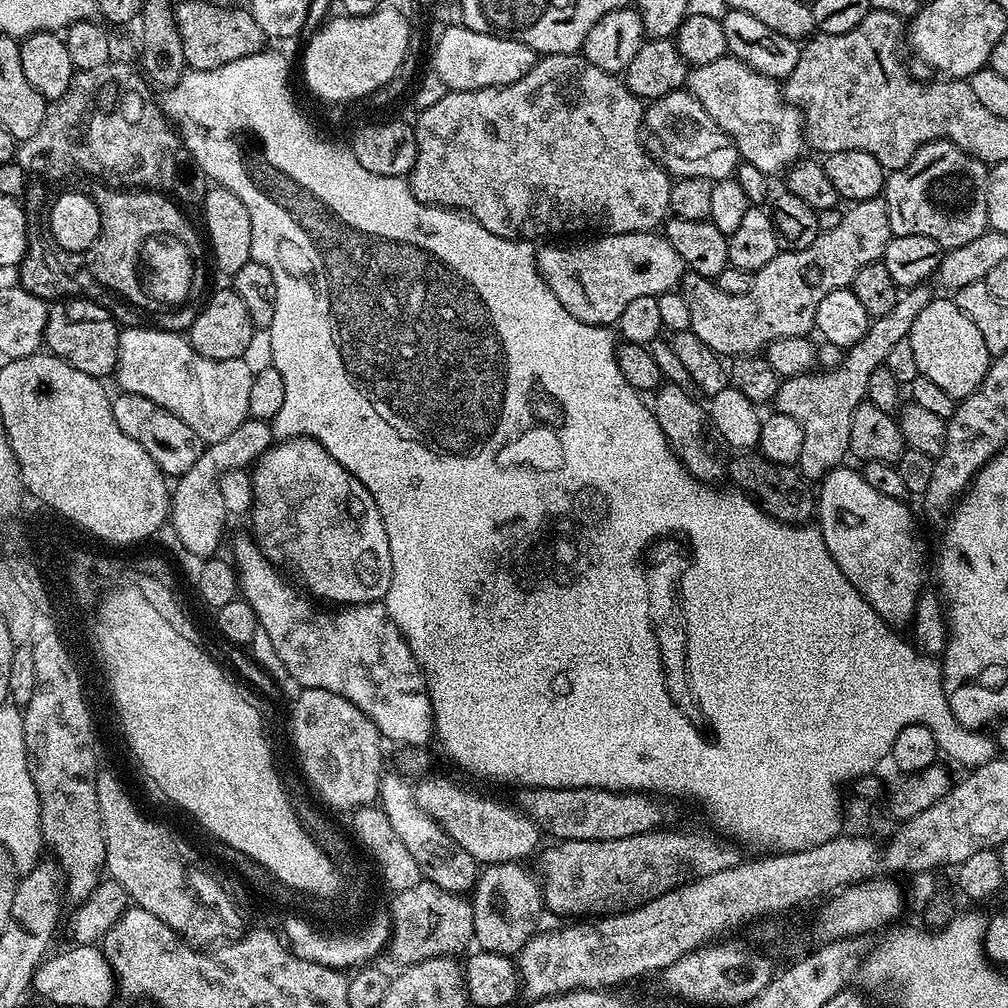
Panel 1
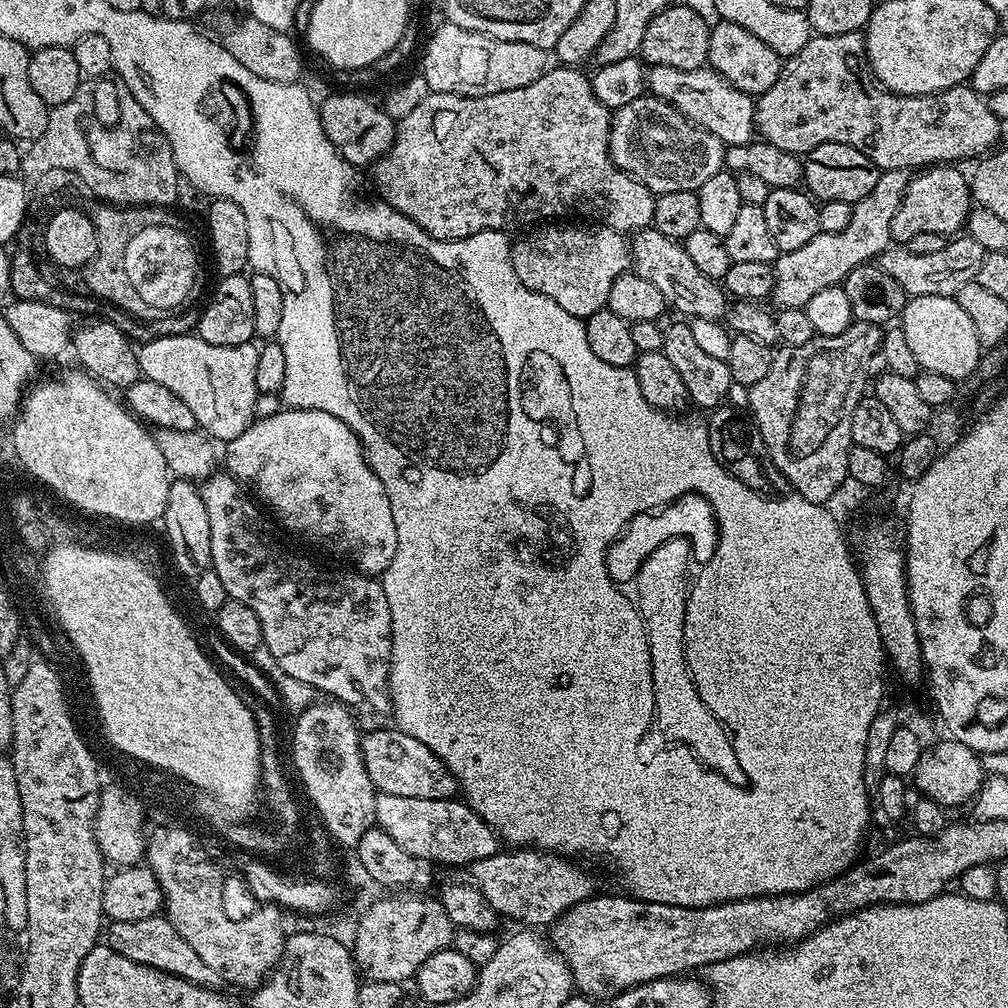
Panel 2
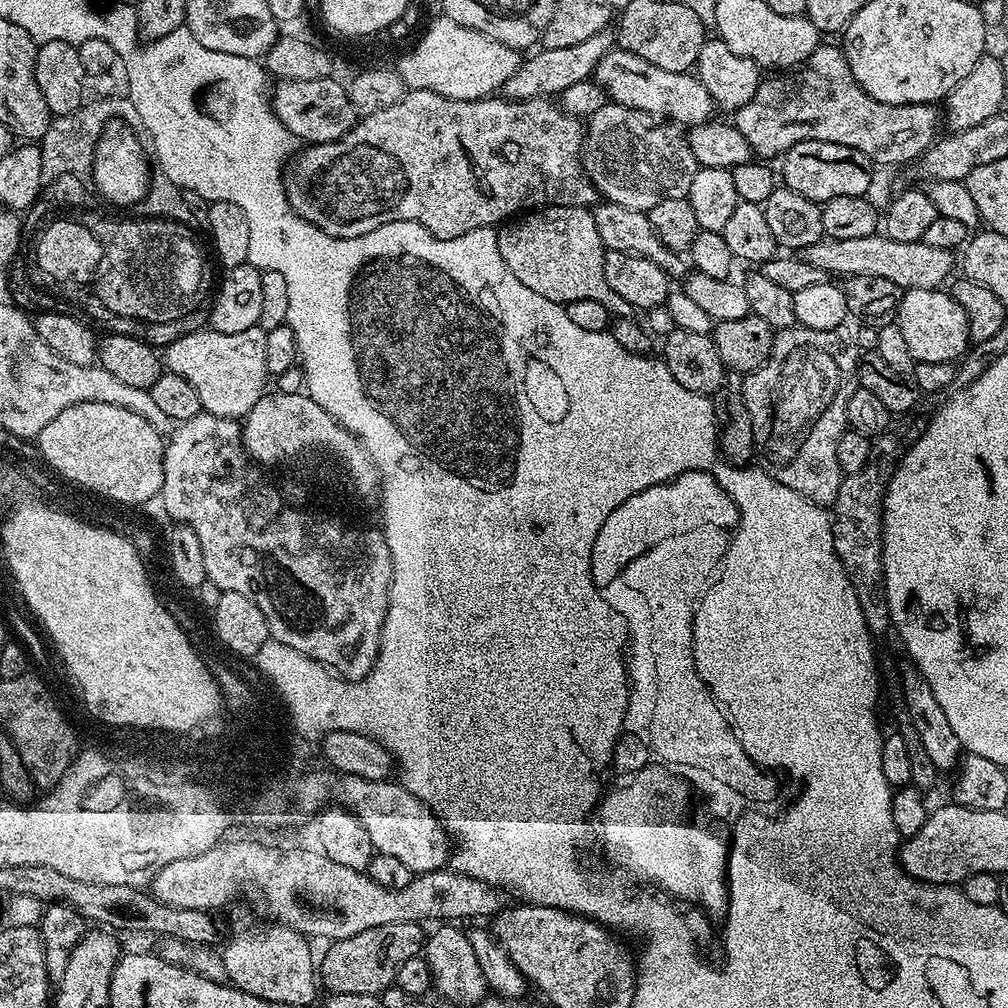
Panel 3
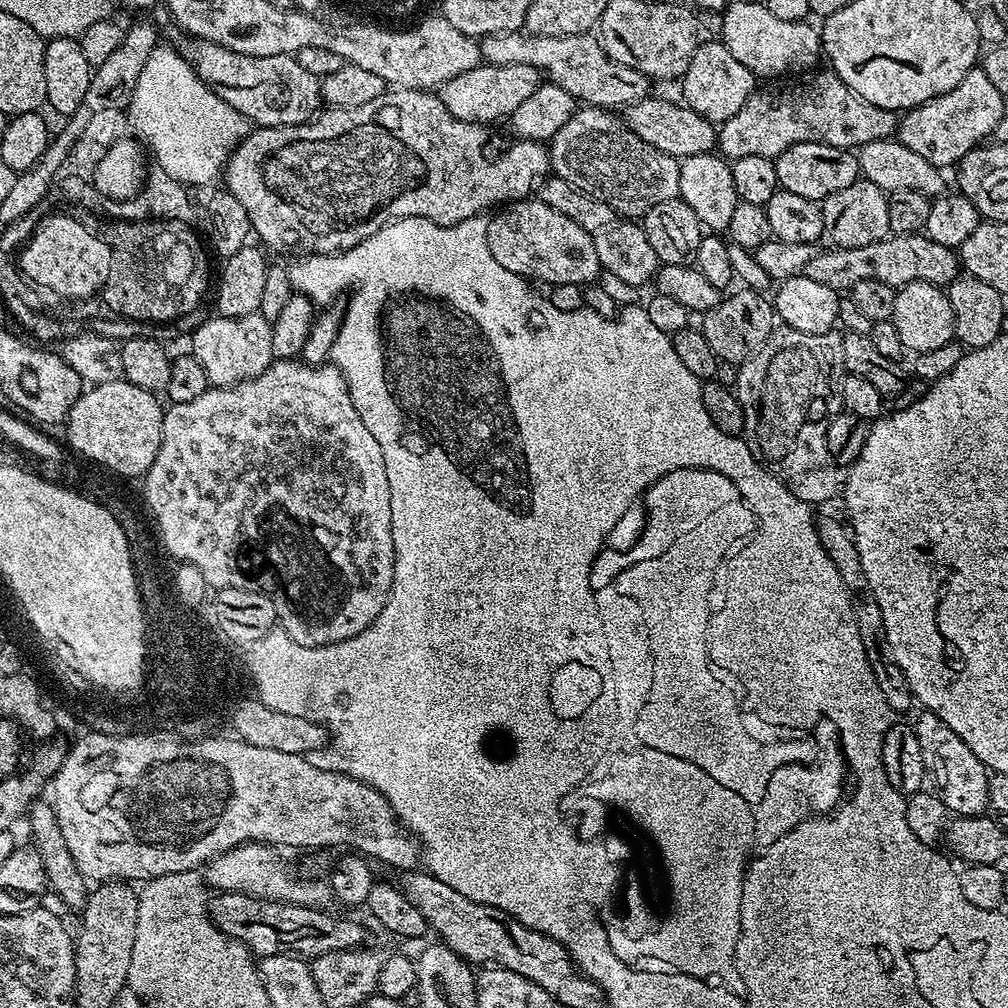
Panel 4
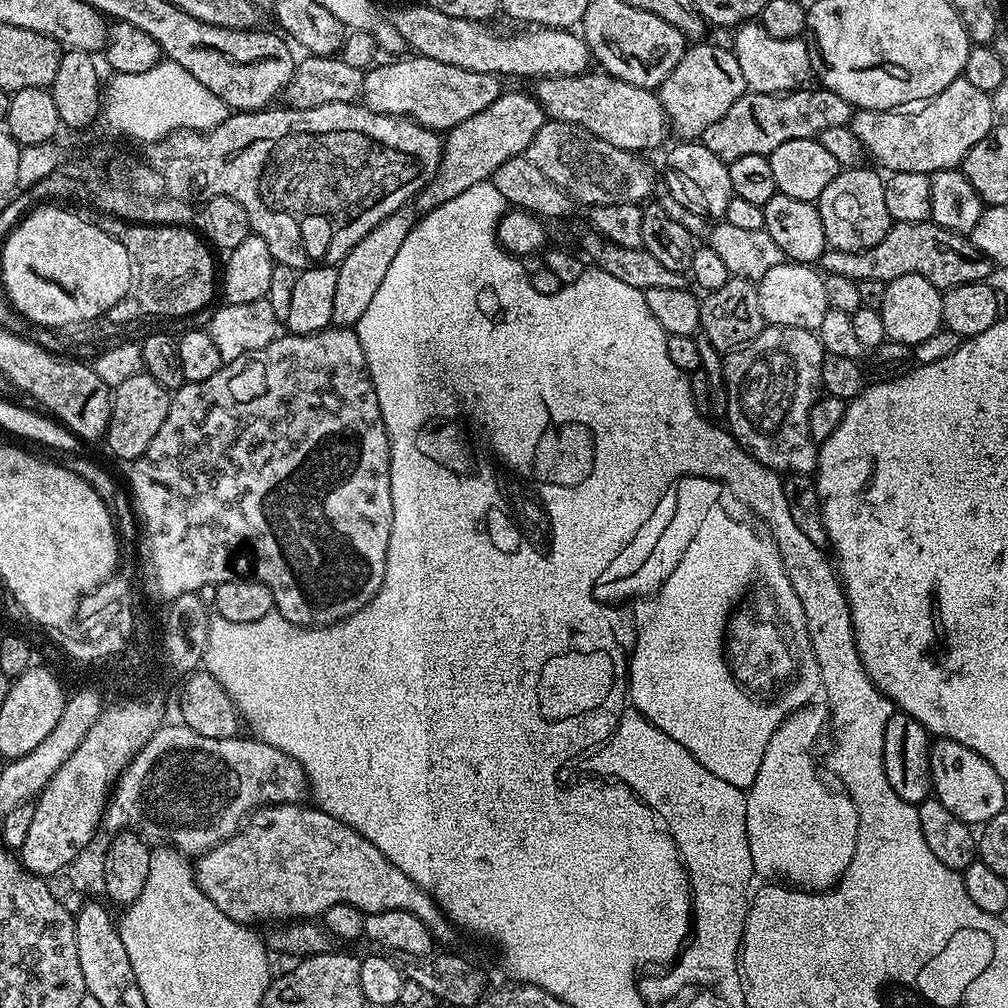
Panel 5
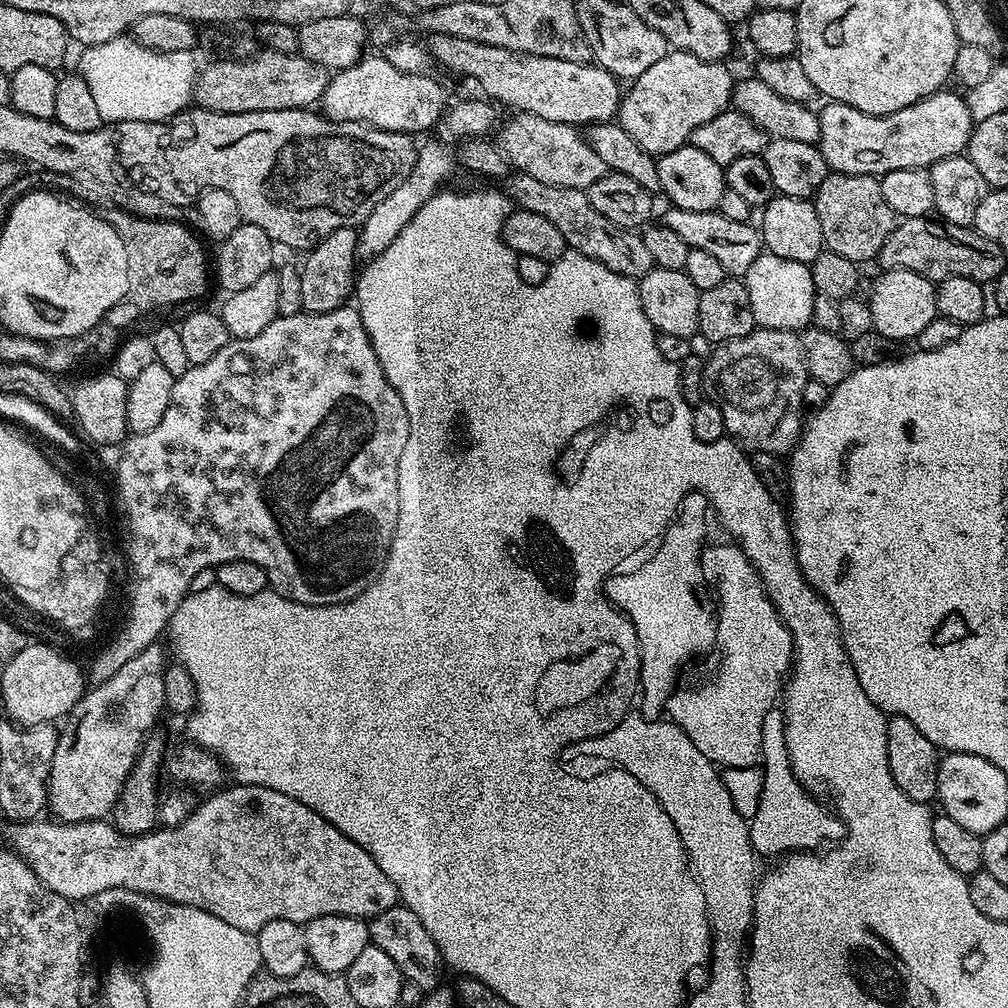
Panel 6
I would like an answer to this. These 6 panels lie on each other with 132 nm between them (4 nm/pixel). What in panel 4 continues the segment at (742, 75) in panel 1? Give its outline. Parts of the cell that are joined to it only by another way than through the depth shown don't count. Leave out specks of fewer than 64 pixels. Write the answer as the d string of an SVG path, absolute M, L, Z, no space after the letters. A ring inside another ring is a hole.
M495 32L479 41L486 64L525 64L534 66L551 83L562 86L581 105L620 110L649 95L650 81L638 70L611 60L595 35L534 36L518 32Z

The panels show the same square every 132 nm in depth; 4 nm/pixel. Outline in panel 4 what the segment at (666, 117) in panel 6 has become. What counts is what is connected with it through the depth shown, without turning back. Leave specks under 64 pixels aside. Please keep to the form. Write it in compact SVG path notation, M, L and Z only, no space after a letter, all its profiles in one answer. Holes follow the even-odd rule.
M704 42L697 48L694 58L690 58L690 66L682 77L683 84L683 103L702 114L702 118L719 126L742 110L746 98L750 98L753 88L757 87L758 80L750 70L746 70L746 66L742 66L742 62L738 62L738 58L734 58L734 54L730 54L724 43Z

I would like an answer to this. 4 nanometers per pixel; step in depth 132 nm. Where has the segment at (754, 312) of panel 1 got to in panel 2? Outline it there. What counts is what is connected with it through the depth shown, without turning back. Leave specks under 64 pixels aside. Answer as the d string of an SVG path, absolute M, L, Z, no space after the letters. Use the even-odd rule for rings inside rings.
M909 169L881 171L878 186L852 205L850 226L846 230L838 230L838 234L819 232L806 246L798 246L798 250L790 250L776 257L776 285L771 294L784 308L803 310L814 298L827 288L843 285L845 278L855 267L875 261L893 243L890 234L890 222L894 214L898 214L898 206L902 206L902 198L908 189ZM649 226L631 233L630 247L631 271L646 278L646 282L658 286L658 290L662 290L664 295L665 305L671 306L681 317L691 318L693 321L725 319L730 307L729 297L717 281L706 278L706 274L702 274L702 270L694 266L681 241L666 238L666 234Z

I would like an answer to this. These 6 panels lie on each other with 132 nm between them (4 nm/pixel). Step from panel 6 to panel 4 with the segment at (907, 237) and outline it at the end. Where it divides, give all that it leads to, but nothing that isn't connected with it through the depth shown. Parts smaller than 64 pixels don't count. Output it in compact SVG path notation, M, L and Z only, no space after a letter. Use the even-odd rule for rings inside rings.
M889 234L885 240L870 242L870 246L854 246L853 248L837 248L818 250L810 262L806 262L802 275L818 282L821 286L830 286L830 290L843 293L851 290L856 283L877 280L886 283L895 290L905 284L926 282L937 286L947 286L961 275L960 257L953 249L941 246L929 236L913 234L897 236Z

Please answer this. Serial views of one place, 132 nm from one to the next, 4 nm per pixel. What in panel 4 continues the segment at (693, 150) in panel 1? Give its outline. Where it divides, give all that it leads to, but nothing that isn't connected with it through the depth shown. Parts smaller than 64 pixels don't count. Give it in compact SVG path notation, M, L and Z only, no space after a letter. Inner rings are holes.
M591 106L577 107L576 112L554 134L547 145L548 163L551 171L558 178L570 182L582 194L590 194L598 198L598 202L606 202L617 214L624 218L640 218L650 210L650 206L658 206L658 202L677 199L680 195L680 160L670 154L662 154L662 150L654 150L642 138L635 136L624 125L619 115L607 108Z

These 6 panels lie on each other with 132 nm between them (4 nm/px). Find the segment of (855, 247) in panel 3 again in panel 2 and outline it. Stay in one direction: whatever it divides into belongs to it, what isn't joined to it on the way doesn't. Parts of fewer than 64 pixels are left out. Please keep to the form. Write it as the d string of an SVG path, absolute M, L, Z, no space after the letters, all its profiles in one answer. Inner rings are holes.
M967 234L949 239L934 254L914 254L906 246L890 246L878 258L878 265L898 282L908 298L913 296L955 296L966 282L976 278L985 258L982 242L974 242Z

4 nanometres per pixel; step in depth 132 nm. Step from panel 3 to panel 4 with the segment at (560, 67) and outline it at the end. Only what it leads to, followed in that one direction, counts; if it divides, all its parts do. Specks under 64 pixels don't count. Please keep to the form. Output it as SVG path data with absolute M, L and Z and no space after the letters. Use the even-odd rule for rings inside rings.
M481 63L474 70L466 70L466 74L458 74L458 78L450 78L450 82L441 84L438 95L441 102L462 122L491 125L491 120L507 118L538 90L542 83L542 73L534 66L525 64L486 64Z

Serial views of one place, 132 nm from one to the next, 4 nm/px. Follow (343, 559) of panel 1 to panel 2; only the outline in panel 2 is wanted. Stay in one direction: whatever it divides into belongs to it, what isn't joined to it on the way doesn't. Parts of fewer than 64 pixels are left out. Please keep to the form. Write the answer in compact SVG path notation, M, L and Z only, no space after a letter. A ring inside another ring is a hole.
M285 407L280 412L274 413L273 416L253 419L248 429L242 434L238 434L238 438L227 441L226 468L237 480L251 485L254 492L254 487L256 487L257 493L255 492L255 495L265 505L268 503L276 511L276 516L280 519L280 524L286 531L297 532L302 539L309 540L312 544L321 544L322 547L329 548L330 551L337 552L340 556L345 556L352 563L349 565L355 566L365 576L379 577L390 566L390 562L394 562L394 550L398 550L398 530L394 526L394 510L390 510L390 498L386 494L384 483L378 478L378 474L374 474L372 467L368 465L368 457L364 455L364 447L360 445L360 439L357 438L355 432L352 432L344 422L334 418L332 414L326 414L324 410Z

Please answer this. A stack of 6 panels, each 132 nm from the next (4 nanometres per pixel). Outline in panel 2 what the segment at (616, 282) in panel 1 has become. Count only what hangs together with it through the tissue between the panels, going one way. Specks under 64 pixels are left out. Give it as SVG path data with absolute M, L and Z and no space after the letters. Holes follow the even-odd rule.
M560 224L533 227L512 244L514 274L522 286L558 302L565 315L585 320L607 305L614 278L631 267L631 247L623 233L604 225Z

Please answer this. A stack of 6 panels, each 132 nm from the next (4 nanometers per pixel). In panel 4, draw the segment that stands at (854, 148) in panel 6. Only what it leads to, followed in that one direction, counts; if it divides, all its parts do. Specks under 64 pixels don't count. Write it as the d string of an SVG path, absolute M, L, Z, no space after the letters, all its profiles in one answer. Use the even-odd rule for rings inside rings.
M974 67L954 90L927 100L917 108L909 108L900 116L899 142L902 146L910 146L914 154L926 158L926 162L938 169L947 169L947 164L959 165L971 148L983 145L995 133L998 122L1006 114L1004 100L1005 93L999 92L990 78L986 78L983 67Z

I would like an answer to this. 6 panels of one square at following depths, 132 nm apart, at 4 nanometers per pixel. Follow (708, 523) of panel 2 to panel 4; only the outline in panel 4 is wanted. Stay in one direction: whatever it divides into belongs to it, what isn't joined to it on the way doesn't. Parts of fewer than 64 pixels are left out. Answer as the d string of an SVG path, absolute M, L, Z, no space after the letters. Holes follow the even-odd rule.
M675 468L672 472L667 472L662 478L655 480L642 497L644 512L648 515L642 520L642 525L647 529L646 532L642 532L643 540L627 545L630 550L627 557L616 556L613 551L596 554L596 561L592 564L590 574L593 593L602 591L602 586L614 578L612 574L630 560L658 558L660 554L664 554L666 542L674 532L684 528L698 528L716 512L720 512L720 509L740 500L740 491L734 486L734 482L730 482L730 478L718 474L713 468Z

